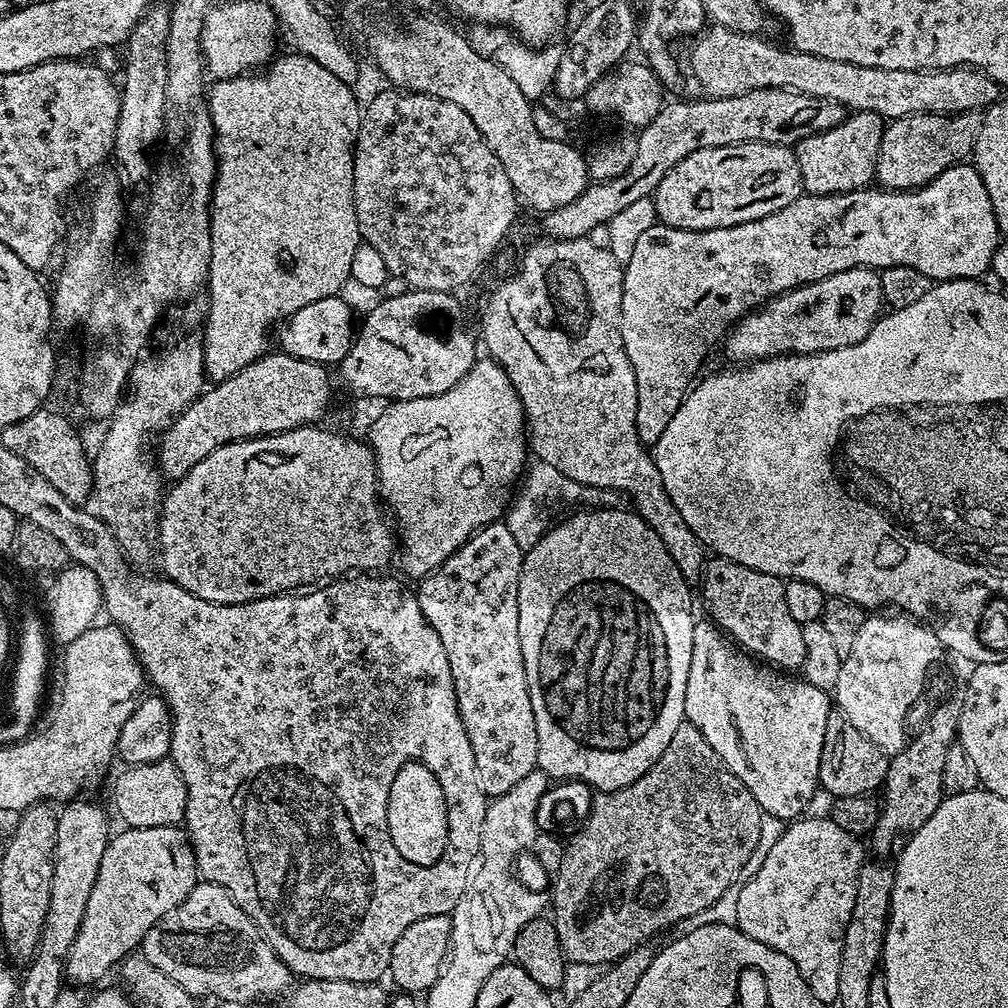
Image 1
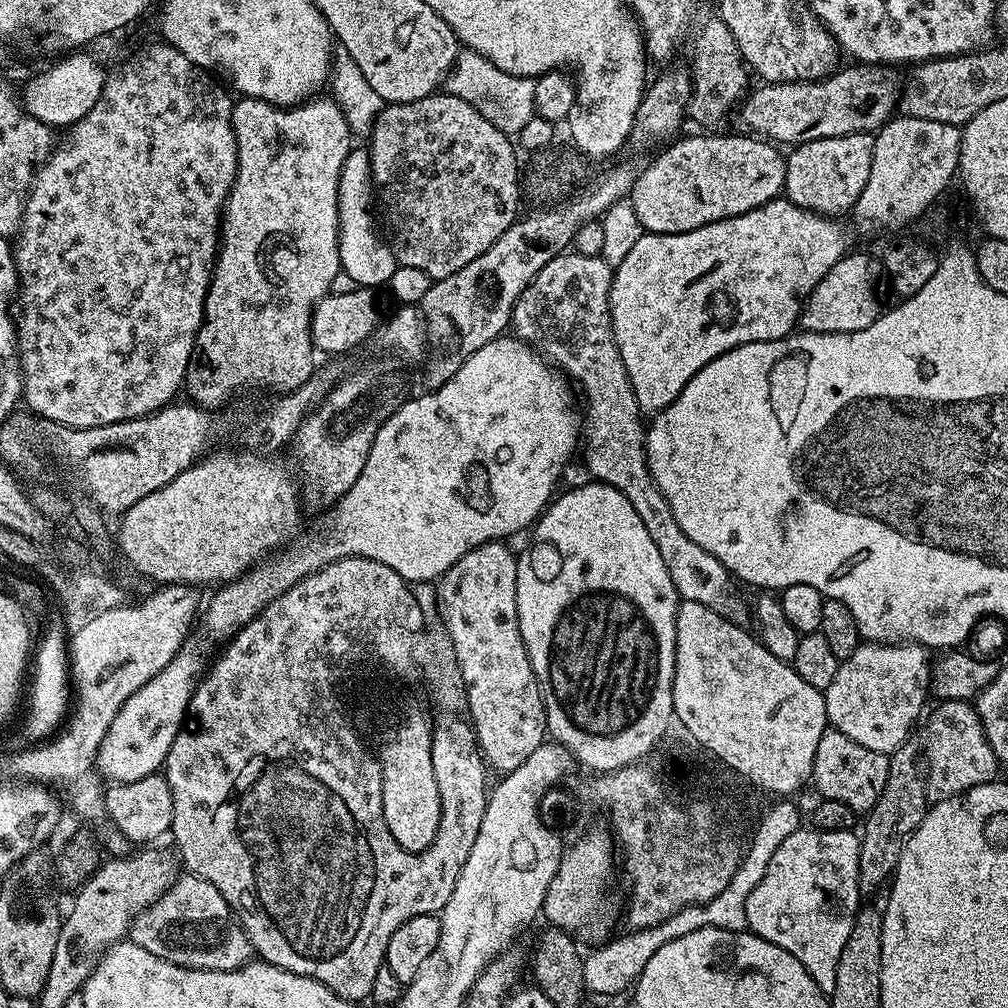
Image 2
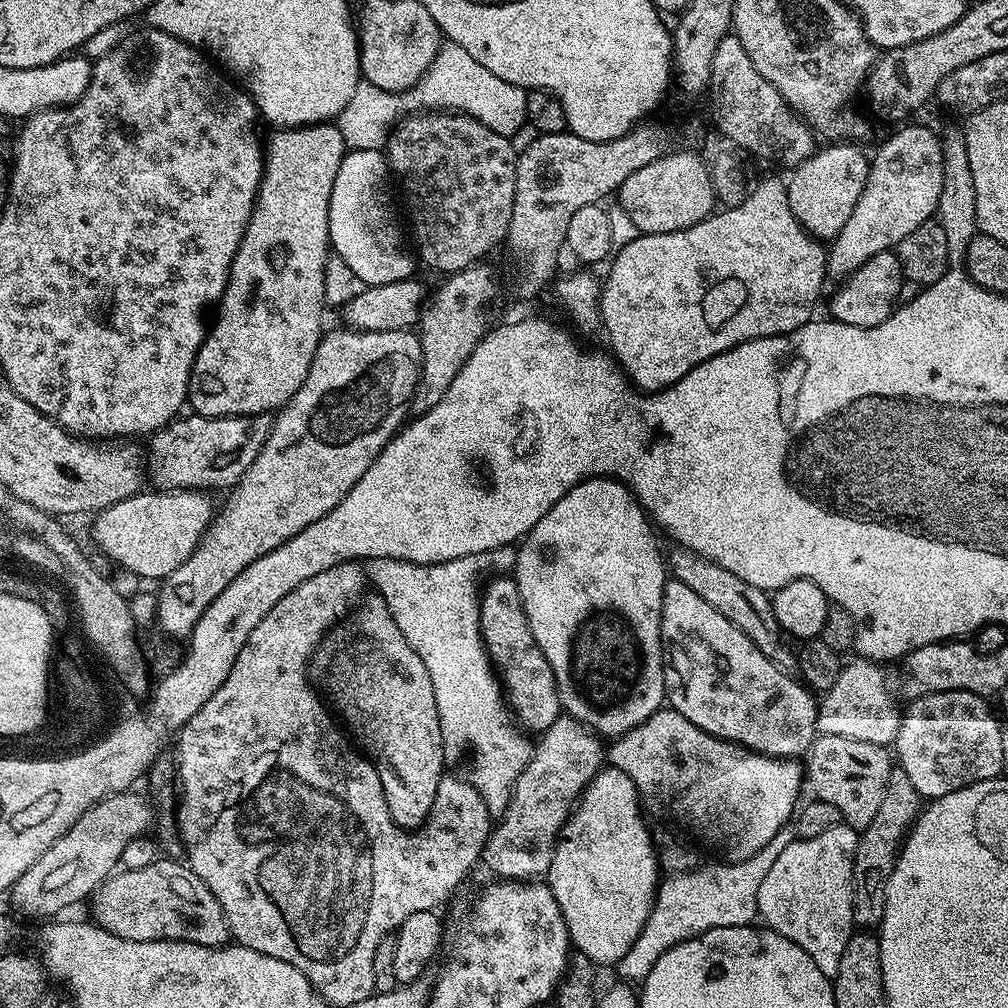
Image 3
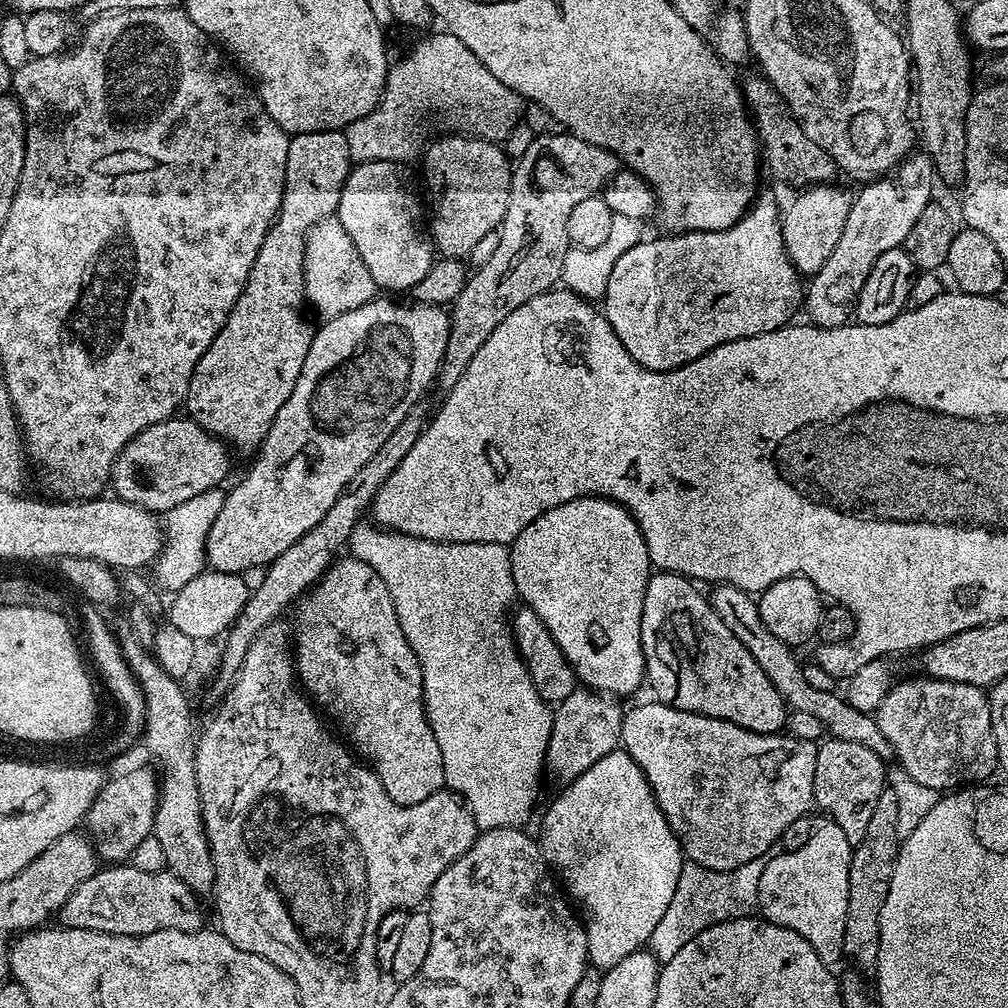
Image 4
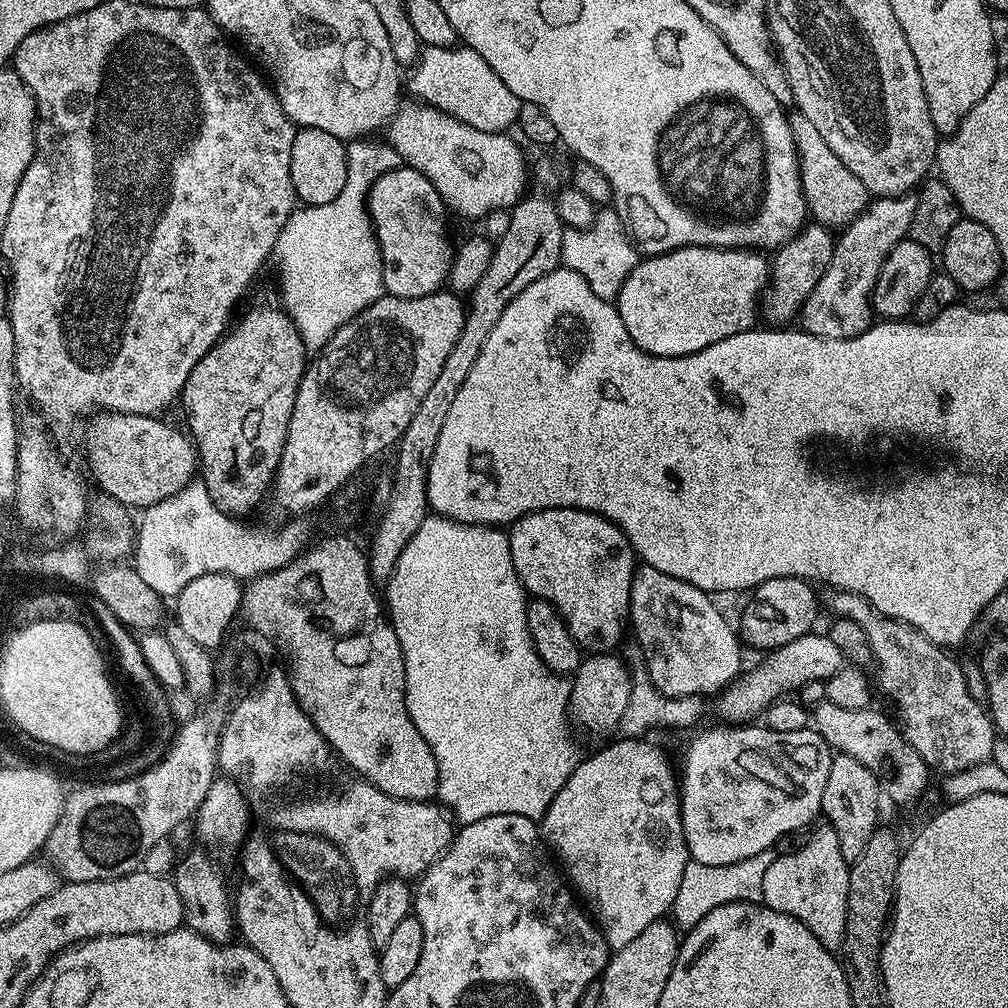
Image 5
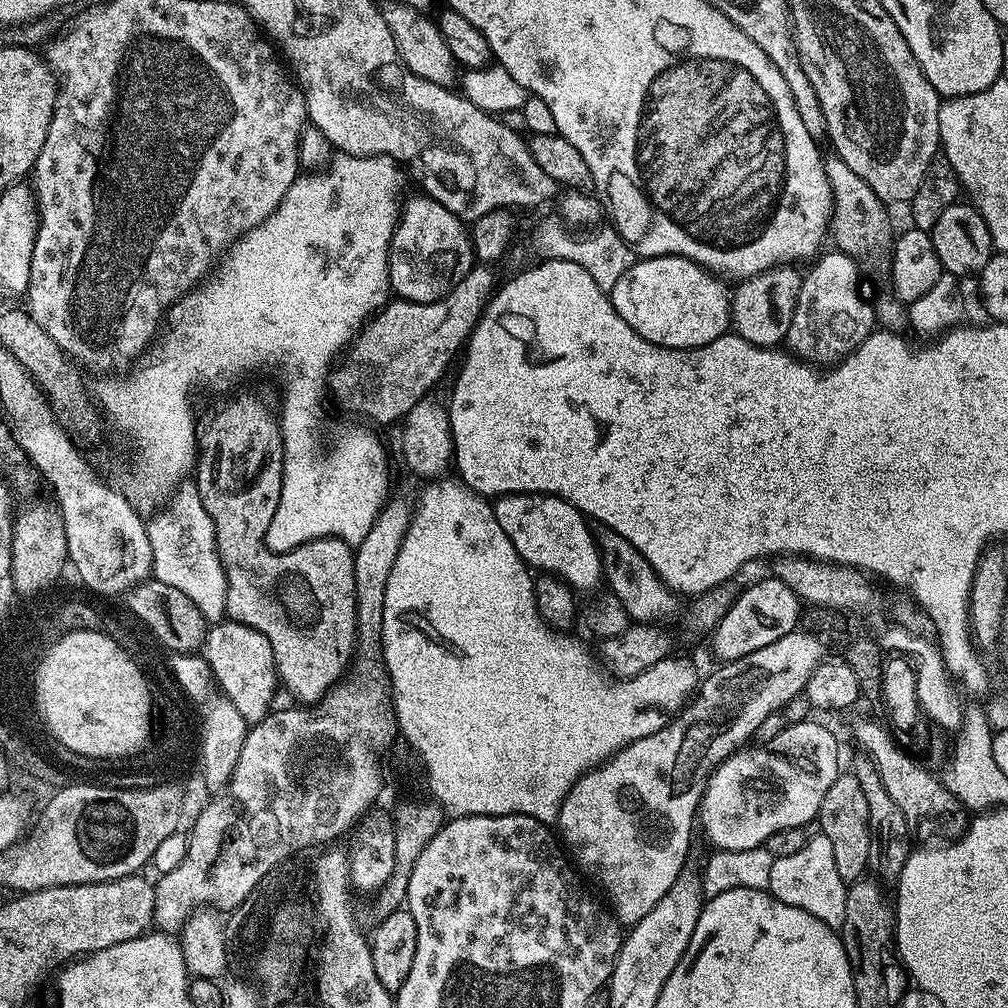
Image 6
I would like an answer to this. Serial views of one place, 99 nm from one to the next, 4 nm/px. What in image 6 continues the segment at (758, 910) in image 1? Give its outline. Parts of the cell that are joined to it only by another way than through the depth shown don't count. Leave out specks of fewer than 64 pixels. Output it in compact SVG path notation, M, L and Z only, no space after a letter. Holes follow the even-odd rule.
M814 834L810 842L795 854L773 860L767 891L790 906L798 906L798 910L806 910L806 914L814 914L814 918L818 918L818 922L826 922L826 926L839 930L844 925L848 890L836 869L830 838L823 834Z

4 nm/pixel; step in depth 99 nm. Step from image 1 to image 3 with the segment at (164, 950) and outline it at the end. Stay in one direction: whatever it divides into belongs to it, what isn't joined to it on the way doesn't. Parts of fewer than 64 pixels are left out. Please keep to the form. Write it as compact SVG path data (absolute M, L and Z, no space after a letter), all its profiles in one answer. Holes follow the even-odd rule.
M157 858L143 870L117 871L97 886L90 897L91 904L91 919L94 923L118 938L130 938L134 942L185 940L191 944L201 944L211 948L227 945L230 940L226 914L218 898L210 894L210 886L206 886L206 882L202 882L202 878L198 878L198 874L194 874L187 863L176 858Z

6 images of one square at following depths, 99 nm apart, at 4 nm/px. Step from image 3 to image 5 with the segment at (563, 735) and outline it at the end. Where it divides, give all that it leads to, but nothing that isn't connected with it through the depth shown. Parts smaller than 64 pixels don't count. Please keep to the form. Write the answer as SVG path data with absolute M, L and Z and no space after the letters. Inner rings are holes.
M588 654L580 661L579 670L570 680L572 696L568 700L568 711L571 719L576 720L588 732L604 736L607 732L616 732L620 719L626 714L634 677L628 668L616 657L616 654Z

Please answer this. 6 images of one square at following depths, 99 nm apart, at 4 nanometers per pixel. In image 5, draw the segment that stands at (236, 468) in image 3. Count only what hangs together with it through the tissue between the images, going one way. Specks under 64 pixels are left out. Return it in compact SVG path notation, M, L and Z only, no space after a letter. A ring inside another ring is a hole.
M95 413L84 428L84 452L99 491L129 510L143 510L182 490L198 472L196 445L155 415Z

